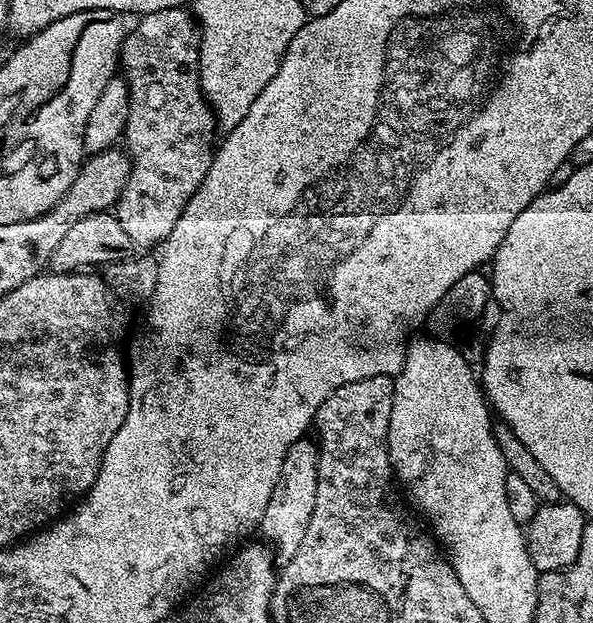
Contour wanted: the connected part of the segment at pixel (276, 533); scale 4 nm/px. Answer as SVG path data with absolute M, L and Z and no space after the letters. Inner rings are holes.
M307 442L293 444L288 449L286 458L282 462L282 470L278 474L278 482L274 482L274 494L270 494L270 502L266 502L266 514L262 514L259 531L264 532L263 539L274 549L274 556L281 565L288 564L290 558L302 546L302 537L306 535L306 526L314 514L314 498L318 494L318 458L320 453L315 443Z

